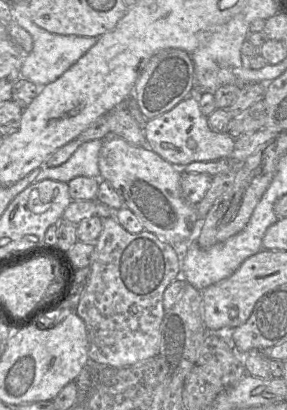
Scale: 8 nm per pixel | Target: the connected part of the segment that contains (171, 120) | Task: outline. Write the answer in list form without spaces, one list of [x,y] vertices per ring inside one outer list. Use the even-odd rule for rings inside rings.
[[[189,96],[170,111],[147,120],[144,135],[146,145],[174,167],[229,158],[235,145],[235,139],[229,134],[210,129],[208,117],[202,114],[197,96]]]

